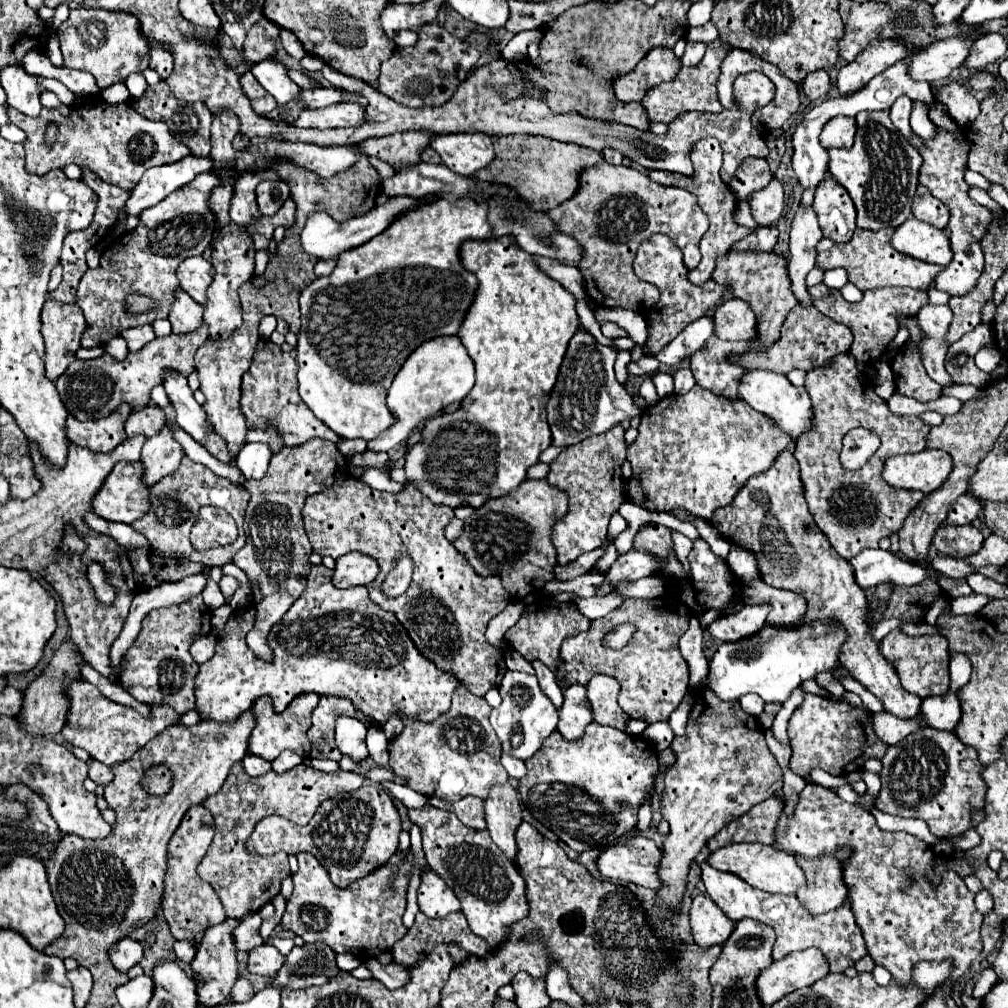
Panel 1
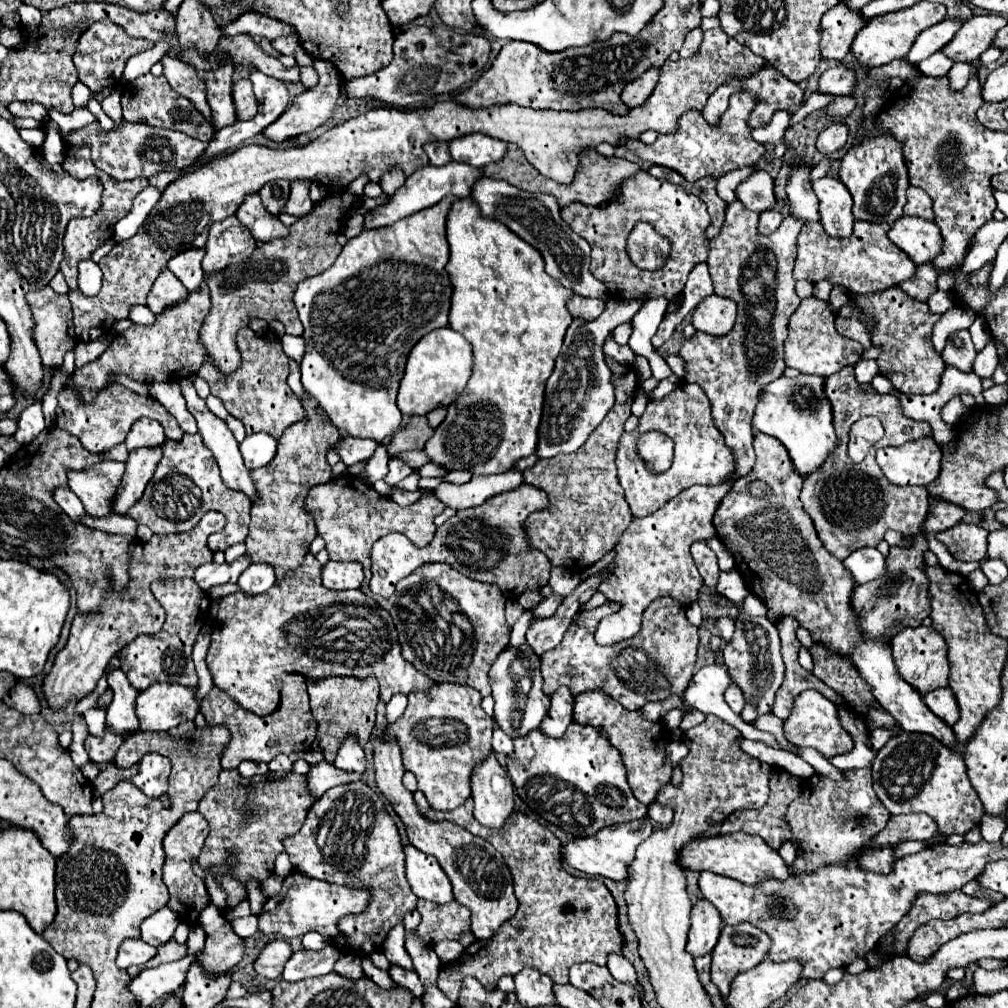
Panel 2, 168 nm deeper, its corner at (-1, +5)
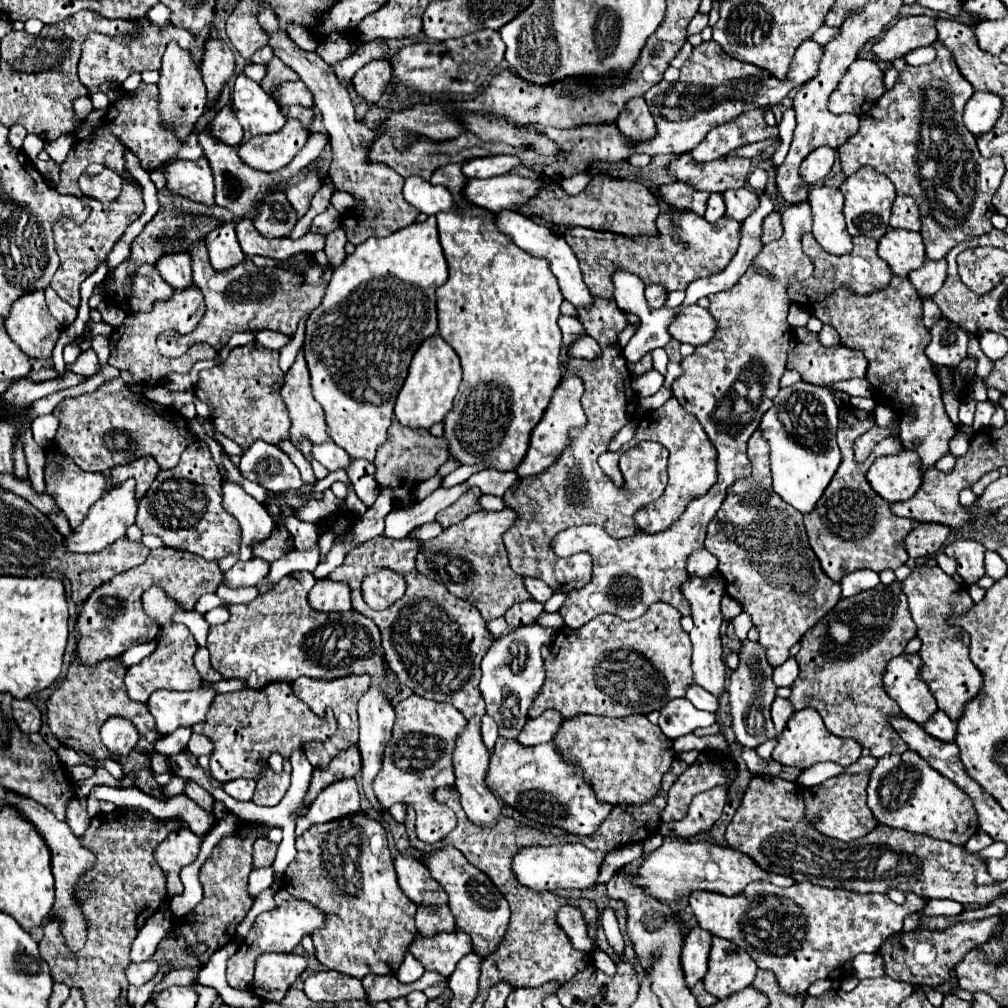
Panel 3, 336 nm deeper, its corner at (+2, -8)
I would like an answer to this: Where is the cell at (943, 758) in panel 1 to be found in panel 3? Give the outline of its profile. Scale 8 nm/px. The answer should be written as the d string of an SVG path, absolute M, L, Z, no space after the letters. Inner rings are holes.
M914 750L878 758L876 768L870 772L868 808L880 824L928 834L938 840L954 842L956 846L964 846L968 838L978 832L972 800L968 800L964 790L960 790L952 780L932 770L932 766L928 766L928 762L924 762L924 758Z

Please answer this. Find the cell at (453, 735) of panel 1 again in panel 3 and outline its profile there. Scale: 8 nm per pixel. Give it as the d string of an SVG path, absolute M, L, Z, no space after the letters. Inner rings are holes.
M412 694L396 706L396 724L392 738L384 750L382 772L374 780L374 792L384 810L396 802L412 804L416 810L416 834L422 842L438 842L456 826L452 808L436 802L434 792L452 786L452 754L458 734L464 732L466 718L452 704L440 704Z

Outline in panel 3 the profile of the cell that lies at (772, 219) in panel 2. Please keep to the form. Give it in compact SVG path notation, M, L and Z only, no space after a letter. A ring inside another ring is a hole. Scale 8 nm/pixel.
M780 212L768 214L762 222L762 242L768 244L772 240L778 240L782 236L782 224L780 224Z

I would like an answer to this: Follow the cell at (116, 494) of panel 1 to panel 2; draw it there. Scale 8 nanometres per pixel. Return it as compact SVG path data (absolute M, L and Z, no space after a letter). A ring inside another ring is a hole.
M101 461L97 465L89 465L81 471L67 471L69 489L81 499L85 513L91 517L109 515L111 497L115 497L115 489L123 477L125 463L119 461Z

